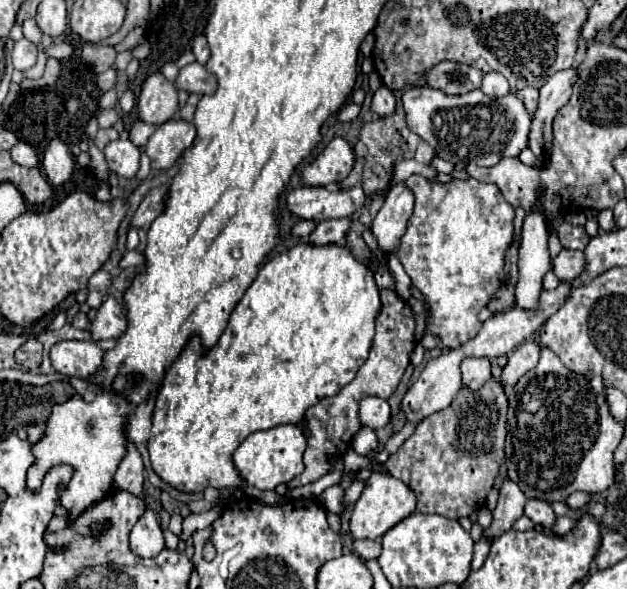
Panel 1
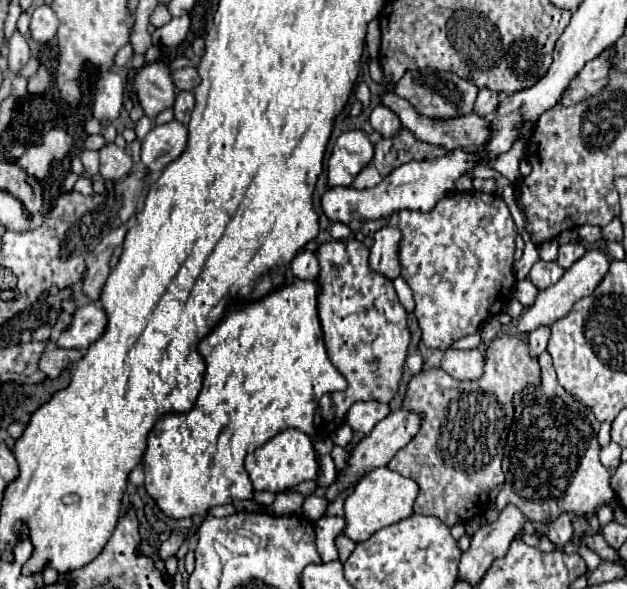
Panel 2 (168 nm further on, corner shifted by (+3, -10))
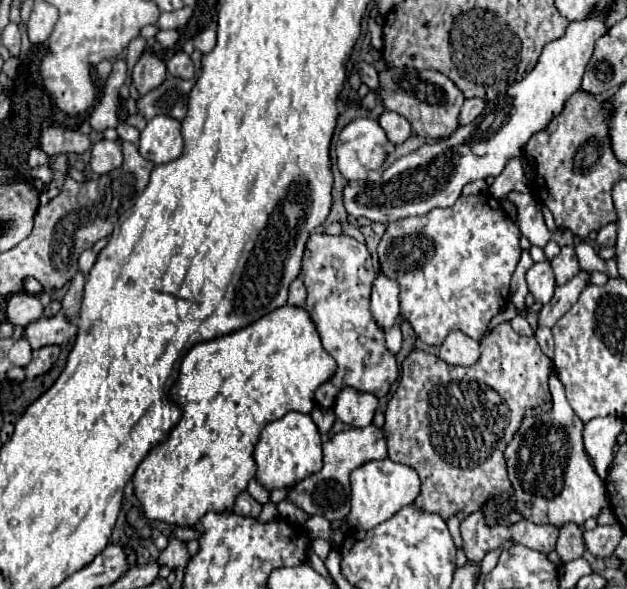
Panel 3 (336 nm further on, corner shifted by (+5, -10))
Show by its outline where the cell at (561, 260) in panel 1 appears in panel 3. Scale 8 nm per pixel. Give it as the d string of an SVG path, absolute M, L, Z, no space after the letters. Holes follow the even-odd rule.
M549 261L535 263L527 271L527 283L529 283L529 291L535 297L535 301L549 303L555 291L555 277L551 271L551 263Z

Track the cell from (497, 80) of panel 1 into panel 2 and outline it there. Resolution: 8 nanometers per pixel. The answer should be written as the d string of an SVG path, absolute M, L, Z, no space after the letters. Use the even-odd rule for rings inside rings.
M481 89L479 91L479 97L475 101L475 109L479 115L491 115L495 113L499 107L499 93L497 91L491 91L491 89Z

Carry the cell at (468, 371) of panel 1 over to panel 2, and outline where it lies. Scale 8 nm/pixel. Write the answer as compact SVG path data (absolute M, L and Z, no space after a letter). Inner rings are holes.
M447 349L441 361L441 369L459 381L475 381L483 375L485 359L479 349L469 351L455 351Z

